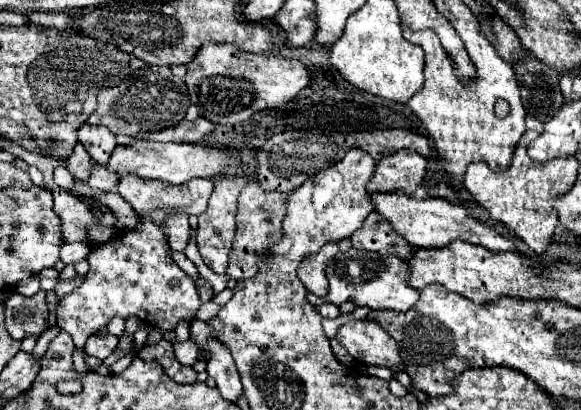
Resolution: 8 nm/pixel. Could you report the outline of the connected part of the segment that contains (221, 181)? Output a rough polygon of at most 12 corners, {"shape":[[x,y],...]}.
{"shape":[[240,175],[213,179],[198,217],[198,249],[214,273],[232,251]]}

